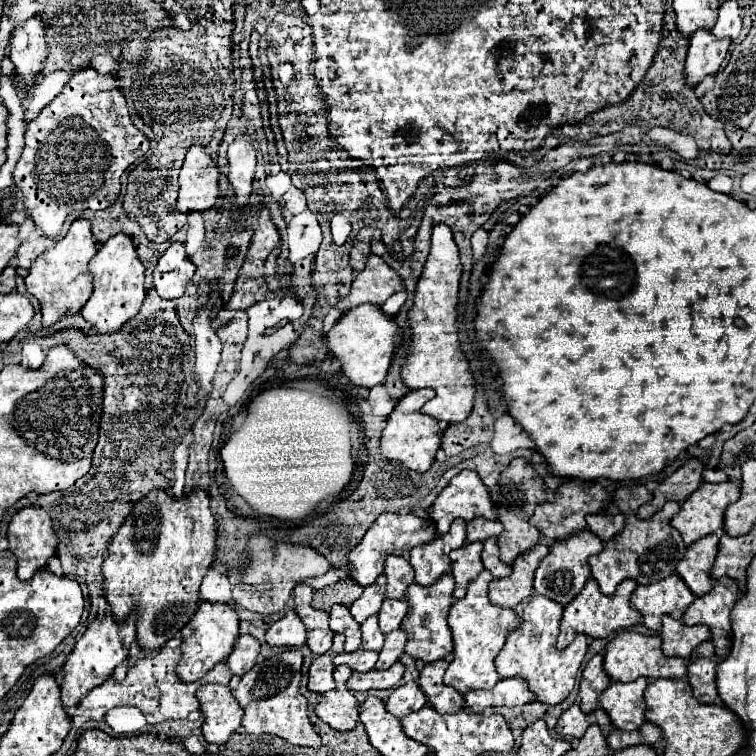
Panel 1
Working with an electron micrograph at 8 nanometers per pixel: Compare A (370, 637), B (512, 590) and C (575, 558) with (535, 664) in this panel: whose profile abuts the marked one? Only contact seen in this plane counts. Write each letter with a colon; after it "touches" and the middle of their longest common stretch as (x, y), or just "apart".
A: apart
B: touches (522, 600)
C: touches (549, 598)

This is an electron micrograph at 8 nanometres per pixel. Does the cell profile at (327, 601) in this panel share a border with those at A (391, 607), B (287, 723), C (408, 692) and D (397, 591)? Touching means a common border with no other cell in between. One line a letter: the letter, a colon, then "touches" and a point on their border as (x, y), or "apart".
A: apart
B: apart
C: apart
D: apart

